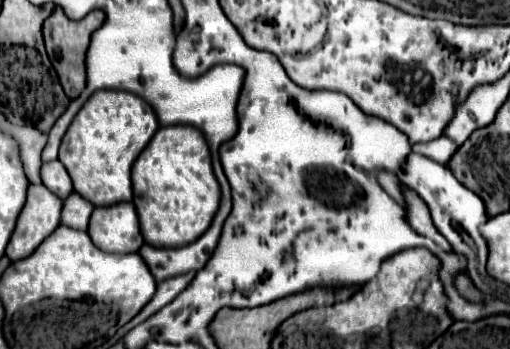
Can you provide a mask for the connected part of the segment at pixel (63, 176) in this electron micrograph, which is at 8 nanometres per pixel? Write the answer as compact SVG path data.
M54 160L54 162L46 162L42 166L42 184L54 192L58 198L66 198L70 192L72 192L72 182L70 182L70 176L66 172L66 168Z

